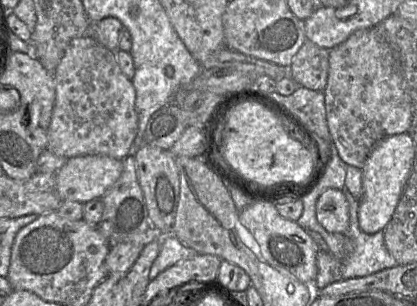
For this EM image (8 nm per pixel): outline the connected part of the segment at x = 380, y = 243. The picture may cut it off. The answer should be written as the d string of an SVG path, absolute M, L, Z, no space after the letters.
M345 186L341 190L349 203L349 228L347 230L347 238L351 241L349 255L341 261L342 280L368 276L384 269L397 266L397 261L385 246L384 230L380 230L374 234L363 232L358 221L359 199L355 199Z

